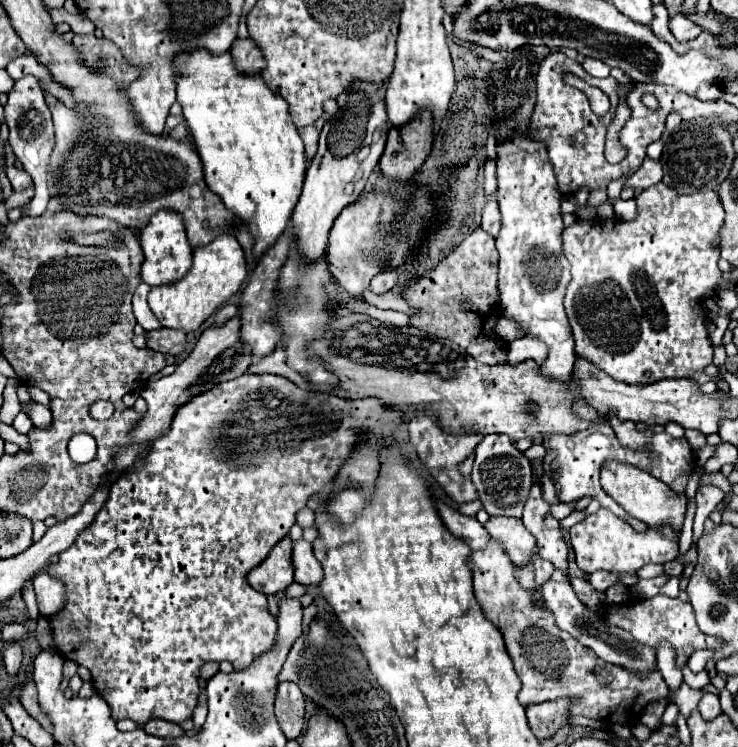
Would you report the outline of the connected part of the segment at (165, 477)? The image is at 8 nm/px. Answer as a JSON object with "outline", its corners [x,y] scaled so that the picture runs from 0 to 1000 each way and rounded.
{"outline":[[[332,498],[318,509],[302,511],[286,519],[286,525],[264,530],[262,535],[256,535],[256,541],[251,541],[251,546],[240,549],[229,584],[207,589],[207,600],[196,605],[196,616],[186,616],[186,621],[175,627],[175,632],[169,632],[169,637],[164,637],[159,648],[153,648],[142,680],[129,691],[129,699],[121,701],[115,712],[110,712],[107,726],[83,739],[80,752],[66,758],[66,768],[83,774],[91,782],[88,814],[72,827],[66,827],[77,867],[83,878],[123,897],[126,905],[123,916],[129,918],[134,932],[148,942],[150,959],[156,964],[178,961],[194,972],[207,961],[224,961],[229,967],[245,969],[262,959],[262,950],[267,945],[270,894],[278,886],[310,884],[316,889],[316,897],[332,897],[354,876],[370,867],[375,851],[375,830],[362,817],[362,798],[343,790],[335,782],[332,776],[335,766],[348,755],[354,755],[359,744],[367,739],[367,734],[392,712],[392,707],[400,701],[402,683],[411,680],[424,661],[446,656],[446,648],[457,635],[457,621],[462,621],[462,610],[467,610],[467,605],[473,605],[473,594],[478,594],[478,576],[484,578],[484,573],[500,573],[503,578],[527,584],[541,562],[543,554],[533,552],[527,544],[505,533],[465,535],[451,527],[430,527],[408,522],[402,514],[397,514],[383,503],[340,501],[340,498]]]}

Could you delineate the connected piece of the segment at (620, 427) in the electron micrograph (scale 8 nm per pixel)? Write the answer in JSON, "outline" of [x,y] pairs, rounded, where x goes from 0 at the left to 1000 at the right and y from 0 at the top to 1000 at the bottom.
{"outline":[[[825,552],[825,568],[828,568],[828,573],[833,576],[836,586],[839,586],[847,597],[852,597],[852,600],[869,600],[869,594],[877,592],[874,581],[871,581],[871,578],[863,578],[860,565],[855,565],[855,562],[844,565],[844,562],[836,560],[836,554]]]}

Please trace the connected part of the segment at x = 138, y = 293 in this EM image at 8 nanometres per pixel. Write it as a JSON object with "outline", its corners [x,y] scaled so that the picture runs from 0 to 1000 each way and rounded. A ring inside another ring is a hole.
{"outline":[[[191,378],[180,394],[180,420],[186,426],[186,434],[196,444],[207,444],[207,442],[218,439],[218,431],[210,426],[210,420],[205,418],[205,412],[199,407],[199,391],[202,391],[202,383],[196,378]]]}

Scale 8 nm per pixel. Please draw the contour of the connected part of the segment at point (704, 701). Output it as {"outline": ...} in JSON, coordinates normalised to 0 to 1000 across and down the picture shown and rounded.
{"outline":[[[955,926],[953,934],[950,934],[950,940],[947,940],[947,950],[950,950],[950,959],[955,964],[966,964],[977,953],[974,934],[966,926]]]}

